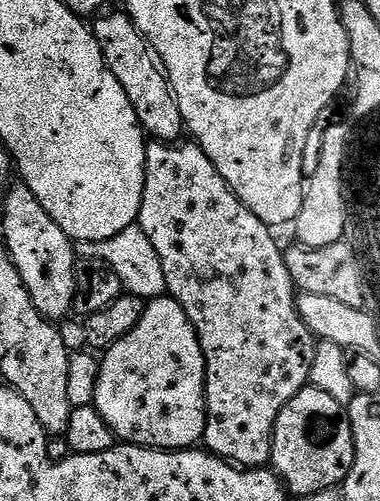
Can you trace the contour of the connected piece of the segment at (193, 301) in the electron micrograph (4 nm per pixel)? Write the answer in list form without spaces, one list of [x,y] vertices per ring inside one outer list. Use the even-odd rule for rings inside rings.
[[[150,140],[145,147],[145,186],[143,187],[143,199],[141,200],[141,216],[139,224],[141,230],[151,239],[151,247],[159,254],[159,263],[163,263],[163,275],[167,279],[168,296],[174,297],[187,311],[191,323],[197,332],[197,338],[201,344],[201,350],[205,356],[205,435],[203,445],[214,457],[220,457],[238,467],[244,467],[252,471],[258,467],[270,464],[273,456],[273,428],[277,422],[279,411],[283,411],[286,401],[298,393],[300,389],[309,385],[311,375],[311,363],[315,359],[317,341],[313,332],[303,323],[303,319],[297,310],[295,300],[295,286],[291,275],[285,266],[285,255],[282,246],[277,246],[273,233],[268,224],[255,216],[241,201],[229,190],[229,184],[219,175],[217,168],[211,163],[211,159],[196,143],[170,143],[167,141]],[[201,209],[205,209],[205,217],[209,221],[201,221]]]

